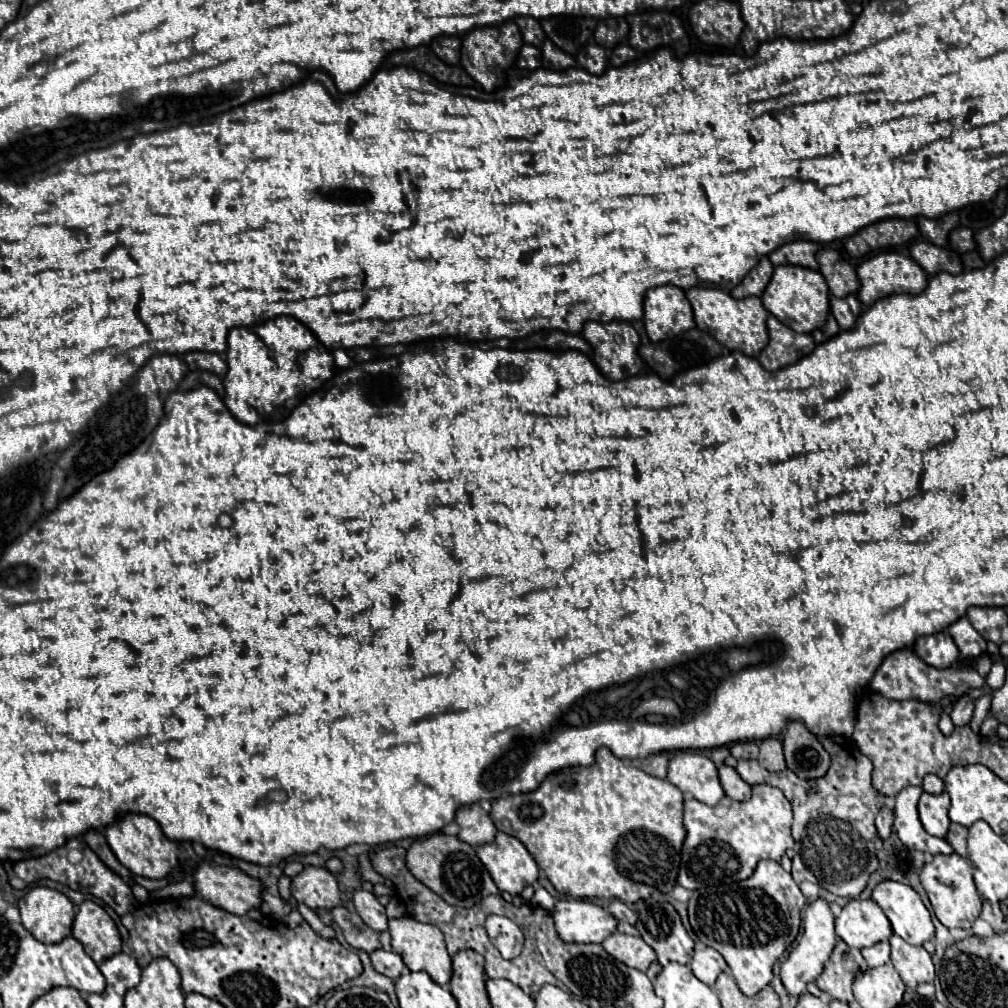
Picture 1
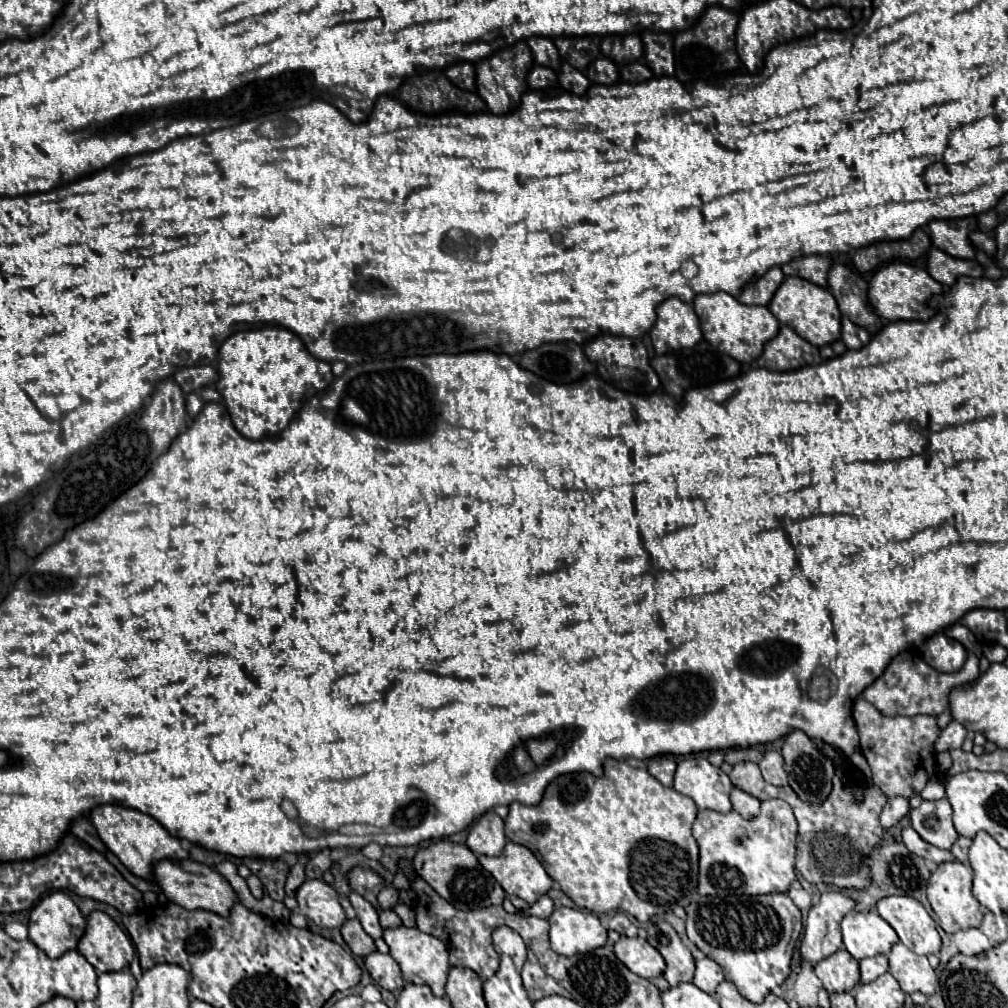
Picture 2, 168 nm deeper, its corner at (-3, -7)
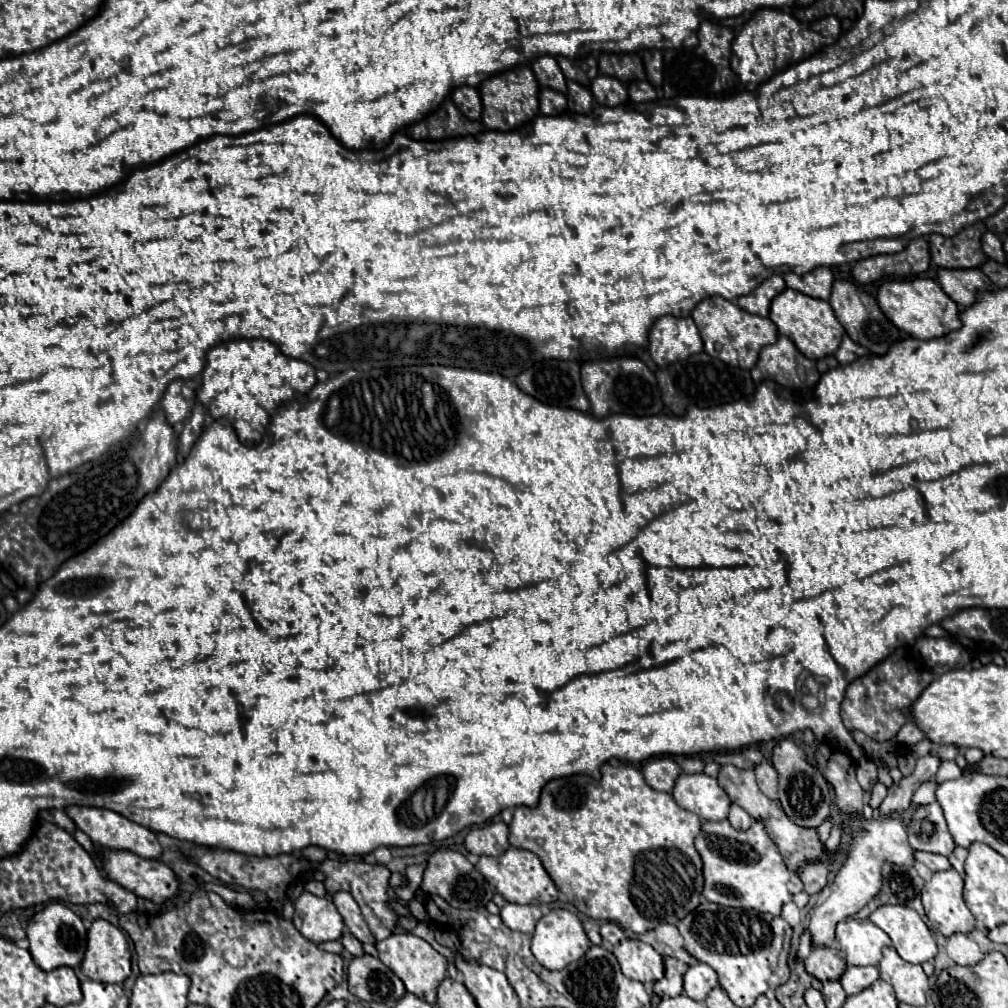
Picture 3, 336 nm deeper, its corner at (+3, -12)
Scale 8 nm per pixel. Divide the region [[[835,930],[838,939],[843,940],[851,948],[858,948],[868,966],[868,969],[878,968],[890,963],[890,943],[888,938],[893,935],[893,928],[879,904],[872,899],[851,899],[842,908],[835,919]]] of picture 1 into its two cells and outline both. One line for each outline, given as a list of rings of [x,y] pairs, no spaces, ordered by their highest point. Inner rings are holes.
[[[851,899],[836,917],[835,930],[838,939],[859,951],[888,940],[894,933],[889,919],[872,899]]]
[[[882,940],[871,947],[863,948],[861,954],[868,969],[884,966],[890,963],[890,943],[888,940]]]

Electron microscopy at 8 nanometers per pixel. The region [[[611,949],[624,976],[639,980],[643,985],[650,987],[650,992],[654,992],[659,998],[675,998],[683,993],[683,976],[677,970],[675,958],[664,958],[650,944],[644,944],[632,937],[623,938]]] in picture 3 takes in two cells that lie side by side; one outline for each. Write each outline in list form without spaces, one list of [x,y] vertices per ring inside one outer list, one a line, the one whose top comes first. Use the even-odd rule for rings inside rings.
[[[623,938],[612,948],[624,976],[639,980],[650,987],[664,977],[665,958],[650,944],[630,938]]]
[[[665,957],[665,972],[664,977],[660,981],[654,982],[652,986],[650,986],[650,992],[654,992],[659,998],[675,998],[679,996],[679,994],[683,993],[683,976],[678,972],[676,967],[675,958]]]

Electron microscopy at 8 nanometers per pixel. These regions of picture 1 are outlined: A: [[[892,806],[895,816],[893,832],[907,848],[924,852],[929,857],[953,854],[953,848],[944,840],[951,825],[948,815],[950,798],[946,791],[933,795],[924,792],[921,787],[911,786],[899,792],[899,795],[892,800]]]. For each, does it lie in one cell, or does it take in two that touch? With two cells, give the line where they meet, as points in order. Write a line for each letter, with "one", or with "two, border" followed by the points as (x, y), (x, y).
A: two, border (923, 790), (916, 804), (920, 823), (927, 832), (943, 838)

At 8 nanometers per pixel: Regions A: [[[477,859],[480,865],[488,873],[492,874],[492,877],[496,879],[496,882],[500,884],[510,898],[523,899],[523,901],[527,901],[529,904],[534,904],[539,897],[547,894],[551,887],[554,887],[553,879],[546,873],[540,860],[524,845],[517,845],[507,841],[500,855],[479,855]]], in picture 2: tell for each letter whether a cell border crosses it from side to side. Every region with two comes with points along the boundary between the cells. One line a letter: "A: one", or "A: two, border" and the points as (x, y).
A: one

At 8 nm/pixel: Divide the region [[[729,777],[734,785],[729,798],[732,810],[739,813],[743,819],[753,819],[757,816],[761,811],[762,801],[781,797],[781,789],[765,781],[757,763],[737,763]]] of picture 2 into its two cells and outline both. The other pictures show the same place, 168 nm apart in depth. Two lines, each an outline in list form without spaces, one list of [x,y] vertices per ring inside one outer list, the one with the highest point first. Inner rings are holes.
[[[748,761],[737,763],[737,765],[733,766],[729,777],[734,787],[757,797],[760,802],[781,797],[781,789],[765,781],[757,763]]]
[[[734,787],[731,789],[730,801],[732,810],[739,813],[743,819],[753,819],[761,811],[761,802],[757,797]]]

